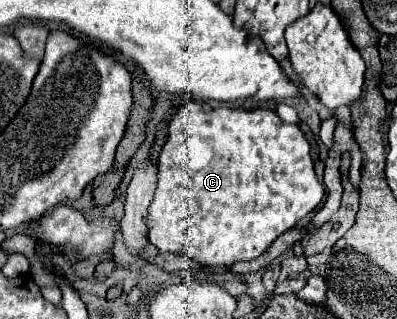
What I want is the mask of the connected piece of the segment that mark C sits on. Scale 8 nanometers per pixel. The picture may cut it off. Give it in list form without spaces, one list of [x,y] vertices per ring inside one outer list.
[[[189,101],[179,107],[179,111],[173,115],[173,119],[167,125],[167,141],[159,153],[159,173],[157,173],[157,191],[153,195],[153,201],[149,205],[149,217],[147,217],[147,227],[149,227],[149,241],[161,251],[169,253],[183,253],[187,257],[197,259],[205,267],[229,267],[235,261],[245,261],[245,259],[255,259],[261,253],[267,251],[267,247],[285,231],[289,231],[299,219],[303,219],[307,213],[311,213],[321,201],[323,201],[325,189],[317,181],[317,175],[313,171],[313,161],[309,155],[309,143],[301,129],[297,125],[289,125],[281,121],[275,111],[271,109],[229,109],[229,107],[215,107],[209,113],[203,111],[201,103]]]

